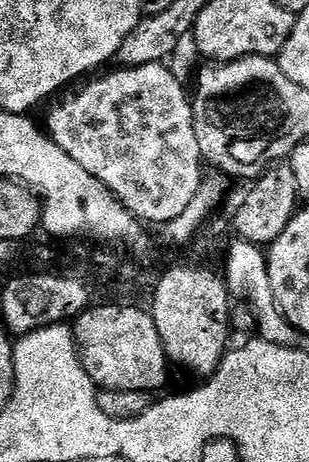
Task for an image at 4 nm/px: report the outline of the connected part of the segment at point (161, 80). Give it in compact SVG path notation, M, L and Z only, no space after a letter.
M165 63L149 64L139 68L119 67L103 80L83 83L79 92L62 100L50 112L48 135L73 161L99 179L142 222L151 220L155 226L172 222L196 198L204 179L204 161L200 142L196 142L191 99L183 81L174 77Z

